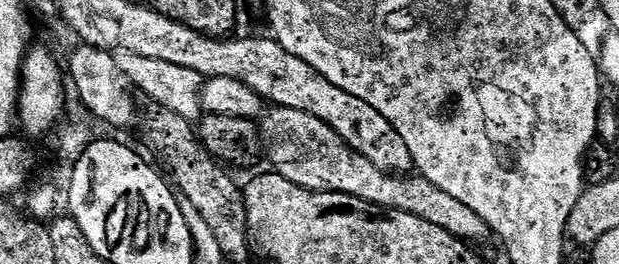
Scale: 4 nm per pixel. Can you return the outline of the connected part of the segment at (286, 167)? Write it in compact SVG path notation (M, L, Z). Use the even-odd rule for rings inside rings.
M273 106L260 117L258 127L266 159L273 164L272 169L290 183L311 191L351 195L389 212L409 212L471 244L492 241L493 235L488 224L468 205L425 180L423 175L385 173L355 149L349 148L341 136L317 116L297 109Z

